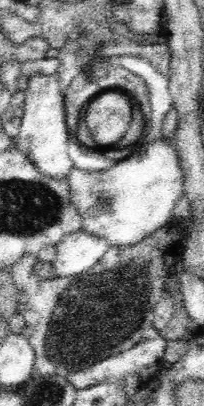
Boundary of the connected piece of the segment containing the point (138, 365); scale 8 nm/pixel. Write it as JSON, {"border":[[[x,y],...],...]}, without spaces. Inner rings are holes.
{"border":[[[163,334],[155,339],[143,338],[135,347],[109,356],[89,367],[73,371],[66,379],[75,389],[85,389],[106,380],[123,380],[130,374],[139,373],[142,367],[157,365],[164,356],[167,340]]]}

